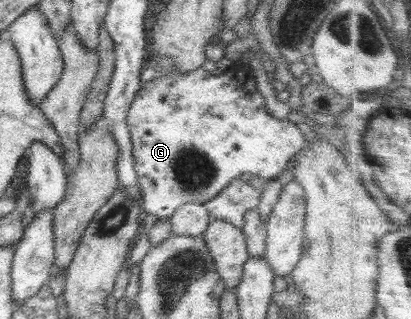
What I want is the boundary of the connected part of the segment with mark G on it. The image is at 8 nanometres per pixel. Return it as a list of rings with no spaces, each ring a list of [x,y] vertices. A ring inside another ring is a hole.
[[[241,62],[236,63],[235,66],[220,76],[211,75],[203,68],[199,68],[186,74],[167,74],[162,78],[155,78],[150,82],[145,82],[133,98],[132,105],[127,113],[126,122],[132,141],[134,168],[136,169],[140,191],[142,192],[141,206],[144,214],[151,213],[151,215],[155,215],[157,221],[169,220],[171,214],[183,204],[193,202],[204,204],[206,201],[212,200],[231,181],[237,178],[255,176],[264,177],[265,179],[277,178],[285,172],[287,165],[289,165],[296,153],[306,146],[306,140],[297,124],[290,121],[281,121],[281,119],[271,117],[267,113],[263,96],[261,96],[261,92],[257,90],[255,85],[253,70],[249,65],[241,64]]]

